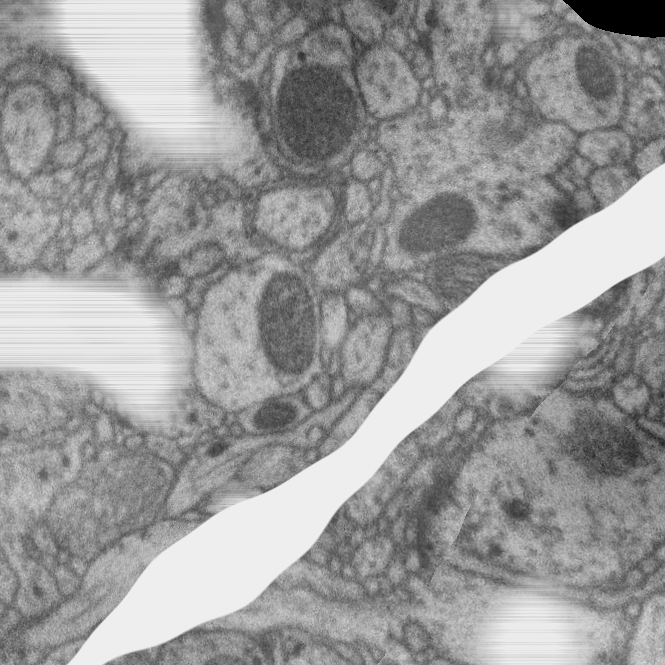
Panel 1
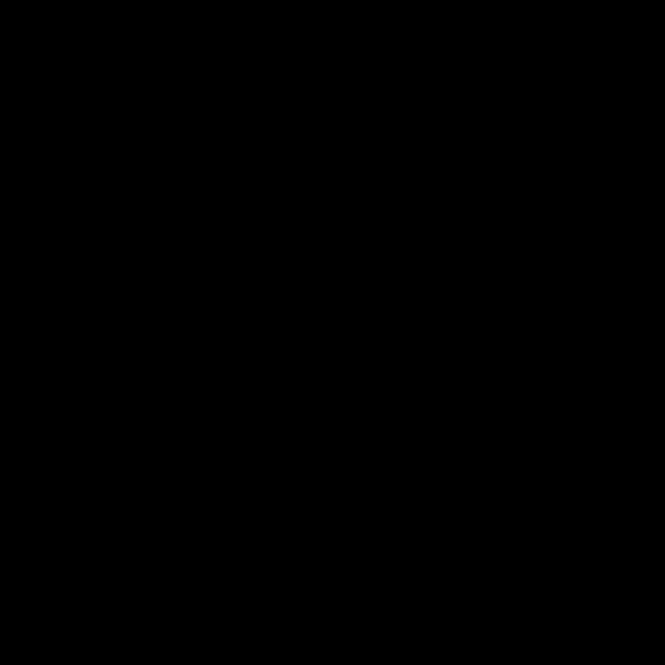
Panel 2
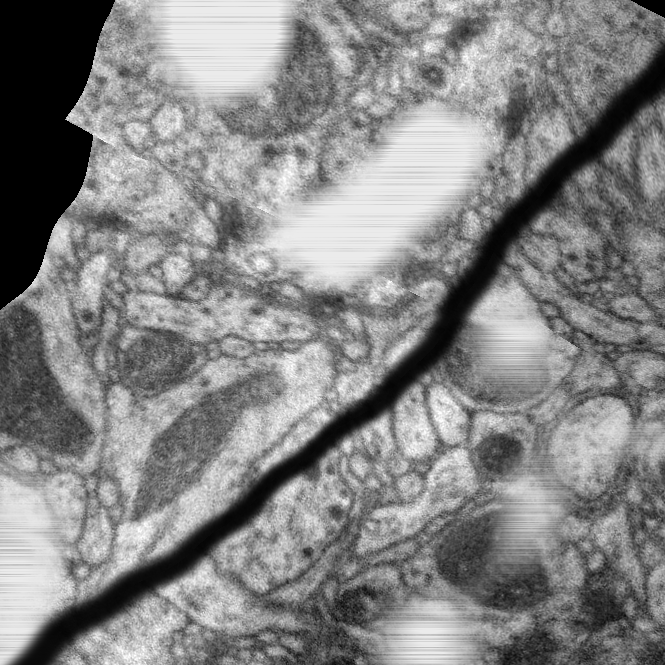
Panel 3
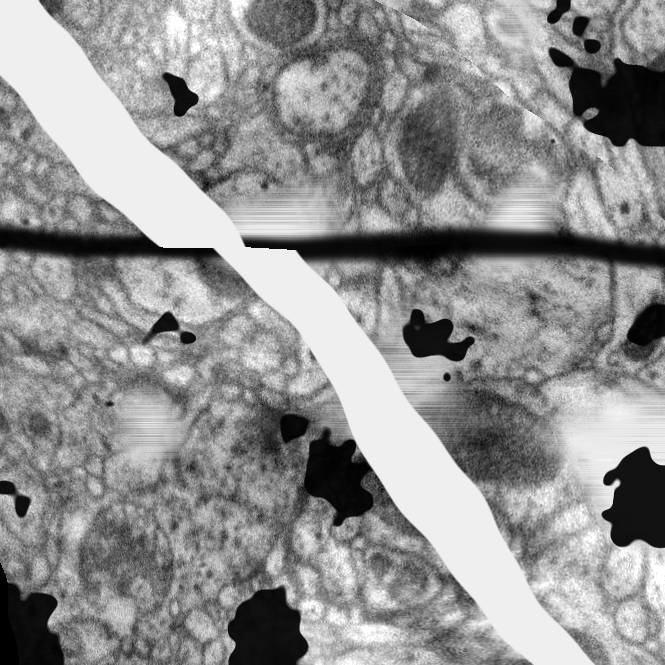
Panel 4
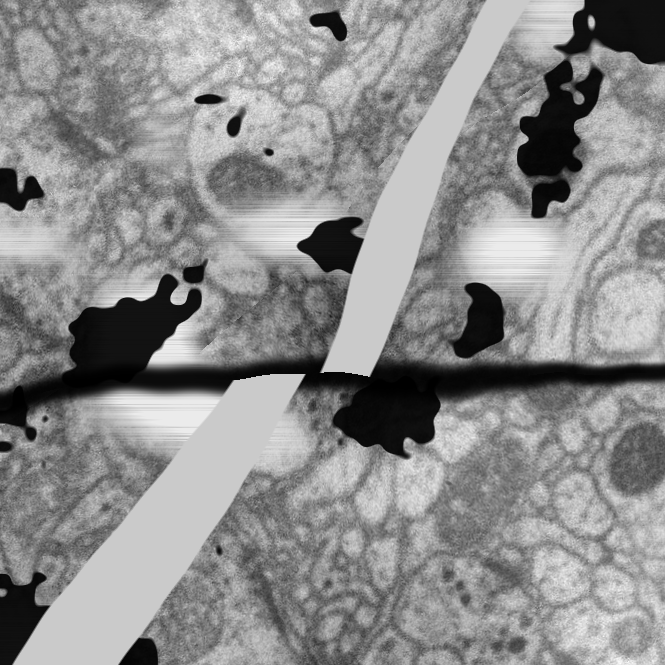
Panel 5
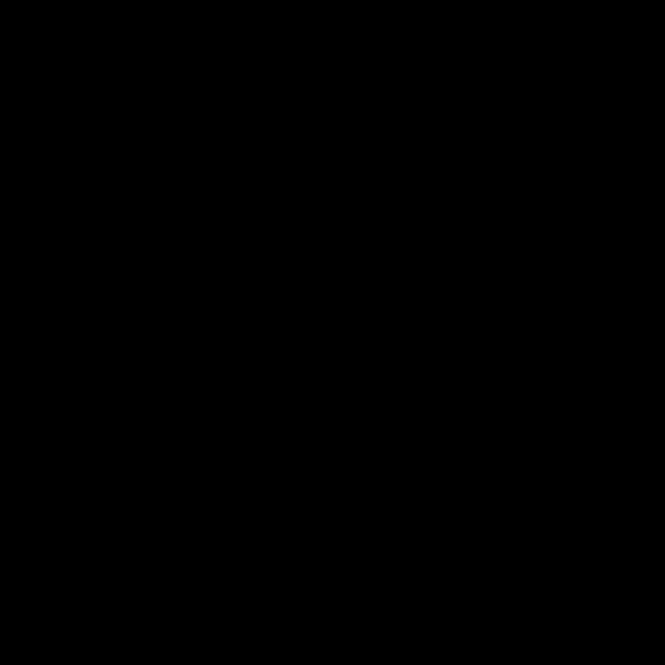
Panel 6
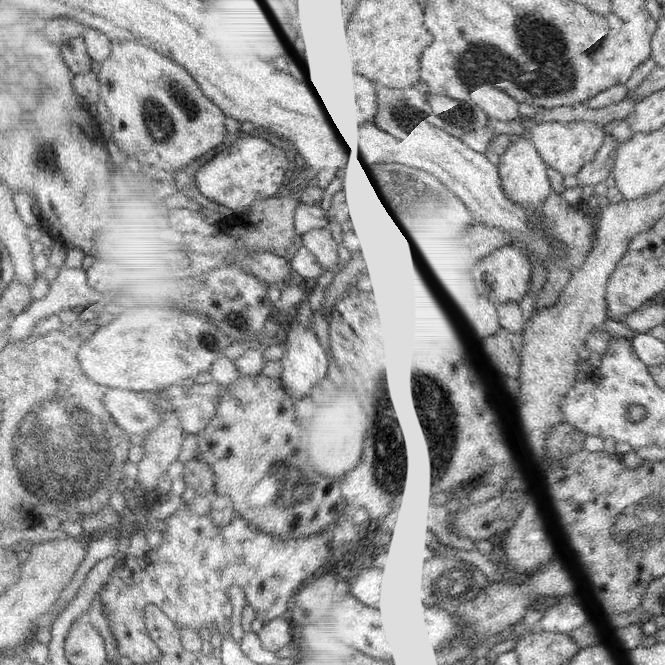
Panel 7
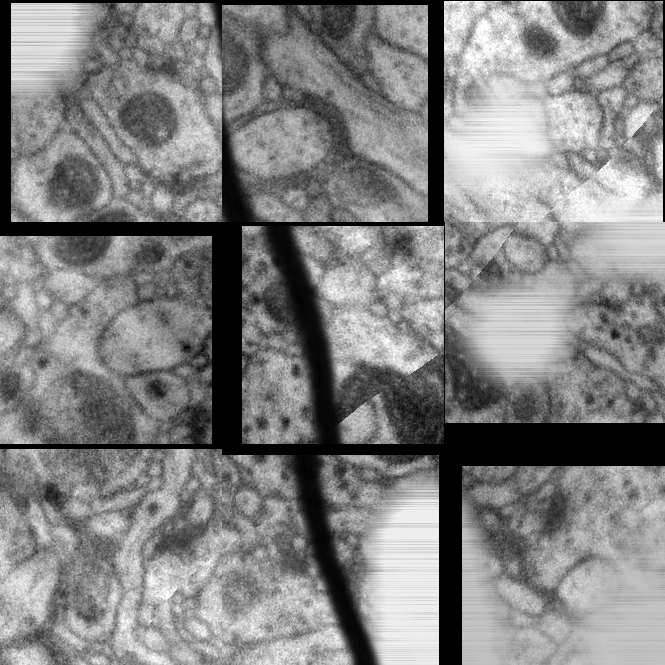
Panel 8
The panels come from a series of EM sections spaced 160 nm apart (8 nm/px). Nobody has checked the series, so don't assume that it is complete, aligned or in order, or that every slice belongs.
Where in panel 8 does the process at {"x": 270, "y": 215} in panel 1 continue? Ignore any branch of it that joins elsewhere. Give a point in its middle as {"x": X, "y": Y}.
{"x": 284, "y": 143}

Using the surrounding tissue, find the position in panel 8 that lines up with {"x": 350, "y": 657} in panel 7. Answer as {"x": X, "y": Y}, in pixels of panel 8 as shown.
{"x": 367, "y": 615}

